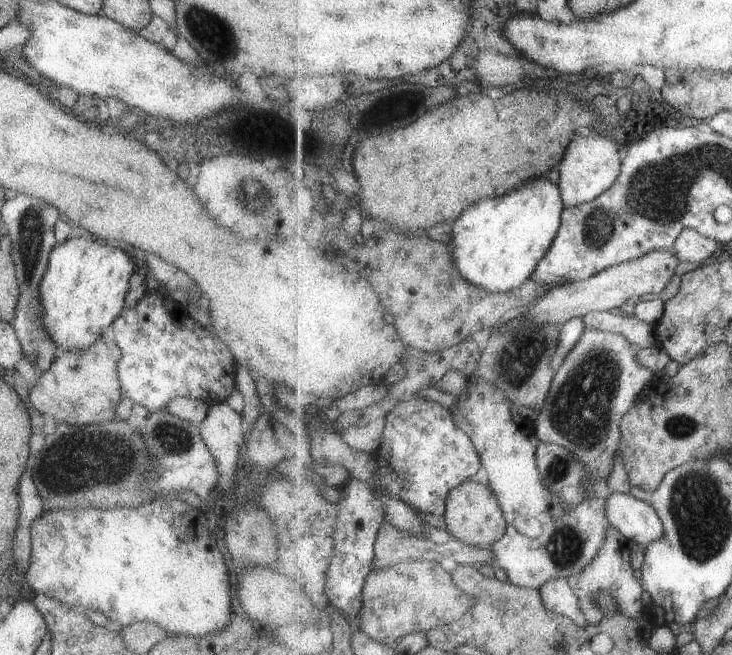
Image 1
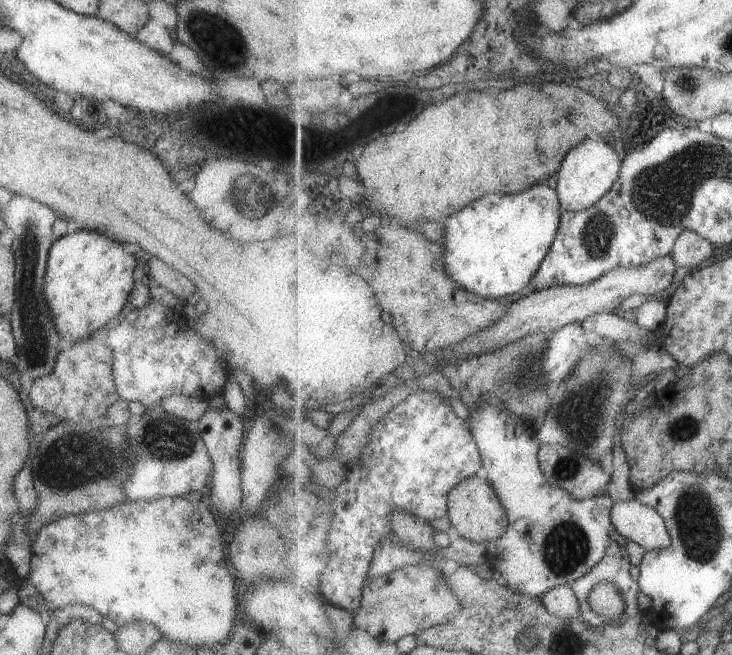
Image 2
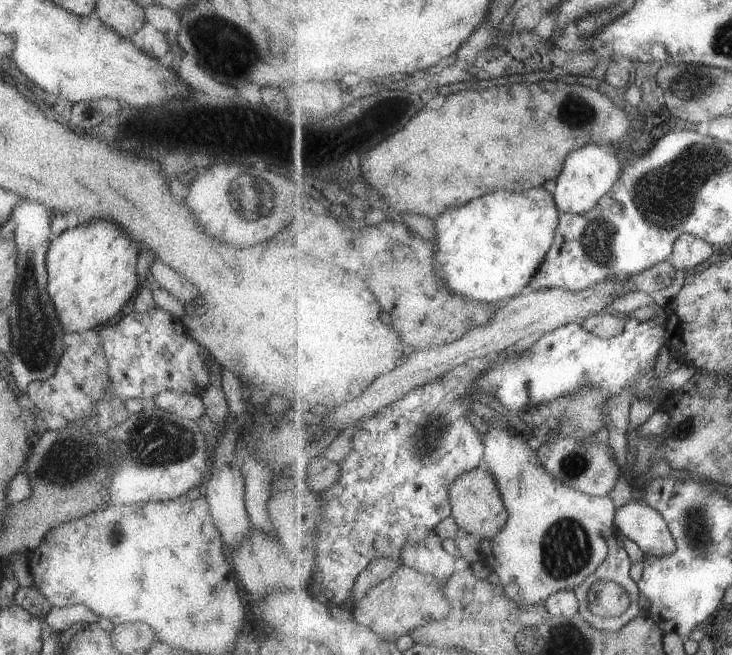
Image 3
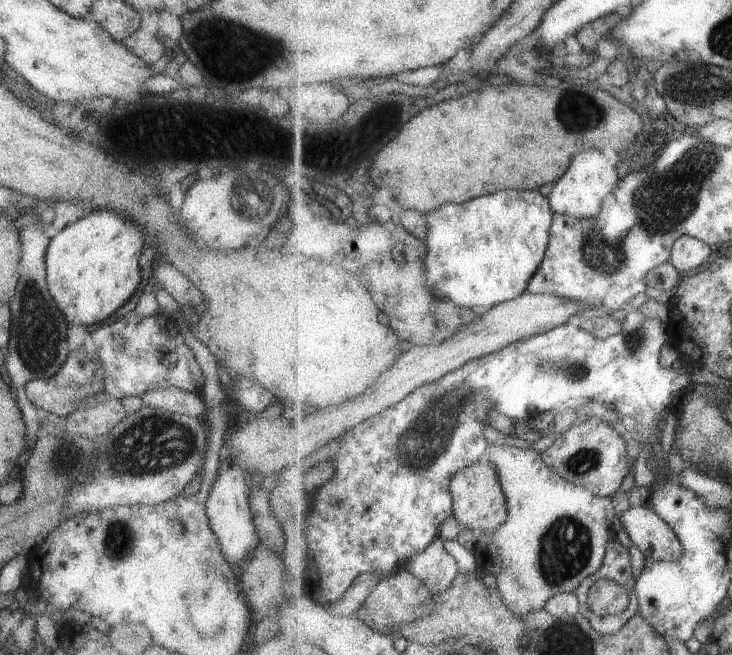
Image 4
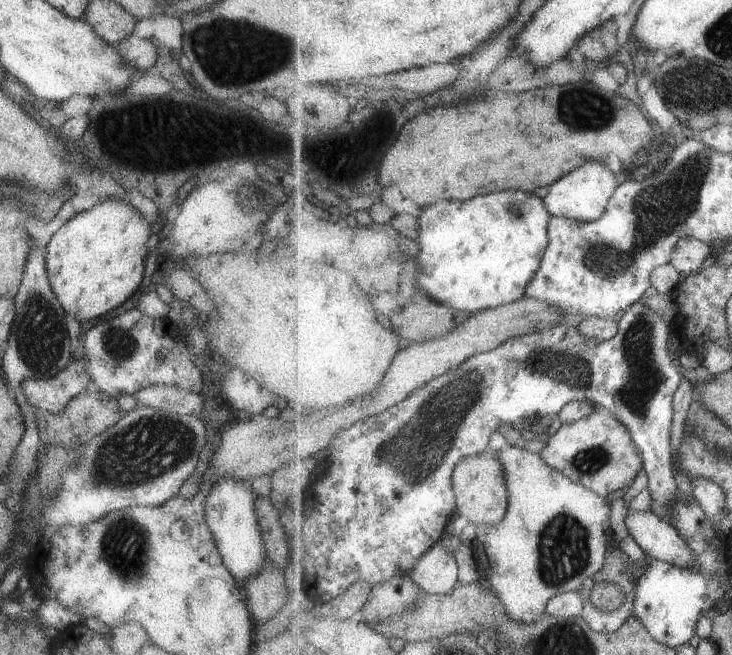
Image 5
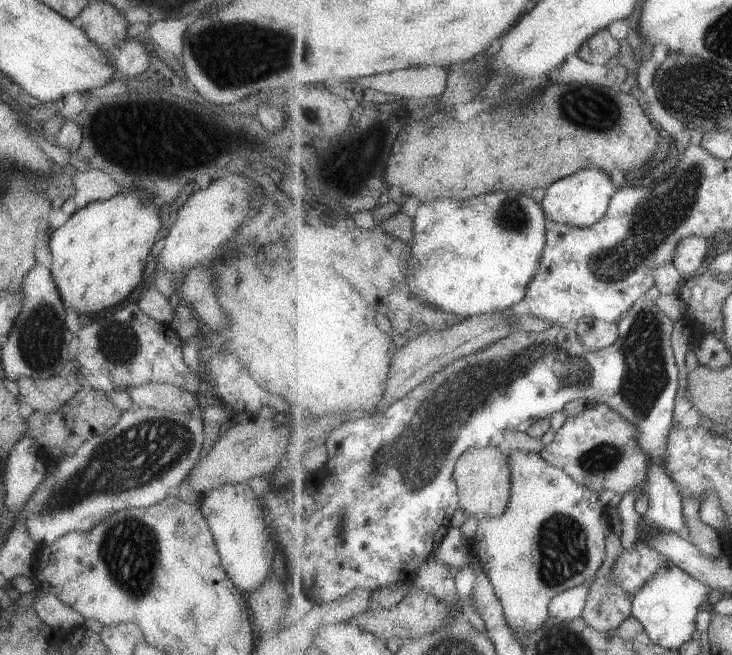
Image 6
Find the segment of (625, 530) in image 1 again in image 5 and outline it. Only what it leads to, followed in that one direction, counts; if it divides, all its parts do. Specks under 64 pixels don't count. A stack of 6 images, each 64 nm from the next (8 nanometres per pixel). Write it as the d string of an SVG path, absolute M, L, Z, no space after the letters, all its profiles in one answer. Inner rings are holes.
M629 511L625 518L630 537L651 559L681 566L695 566L697 554L669 521L655 512Z

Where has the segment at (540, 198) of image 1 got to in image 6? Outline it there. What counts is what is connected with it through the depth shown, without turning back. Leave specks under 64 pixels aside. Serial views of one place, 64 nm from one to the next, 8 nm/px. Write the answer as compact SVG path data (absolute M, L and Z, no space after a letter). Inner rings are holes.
M511 191L481 194L465 200L434 198L420 203L414 220L415 238L411 241L413 250L407 284L423 304L459 314L462 319L523 306L527 288L541 268L547 246L548 219L541 204L527 194Z

